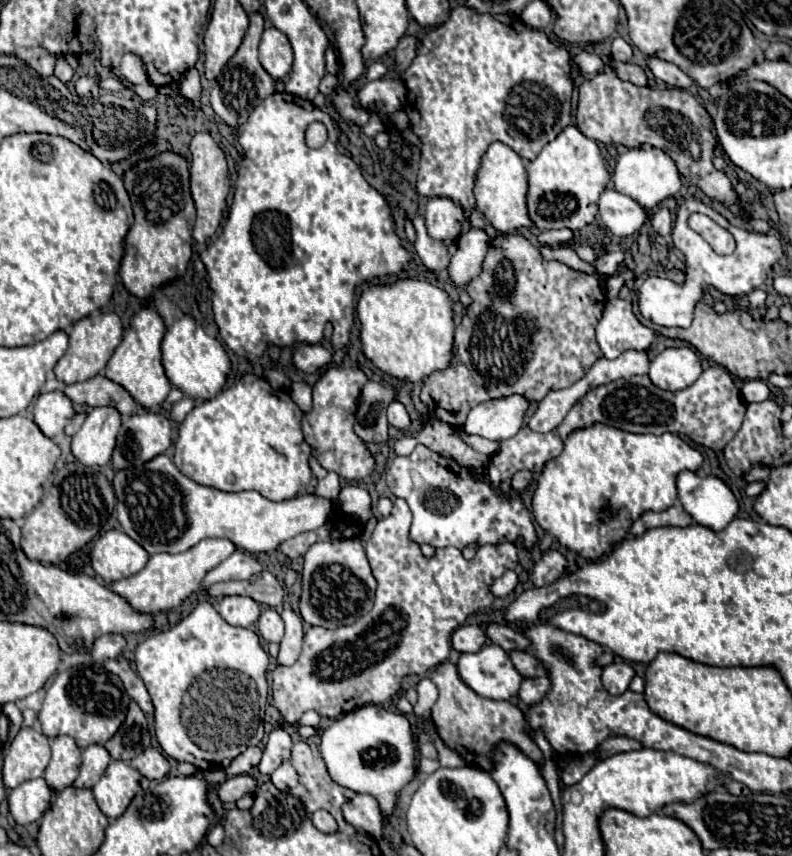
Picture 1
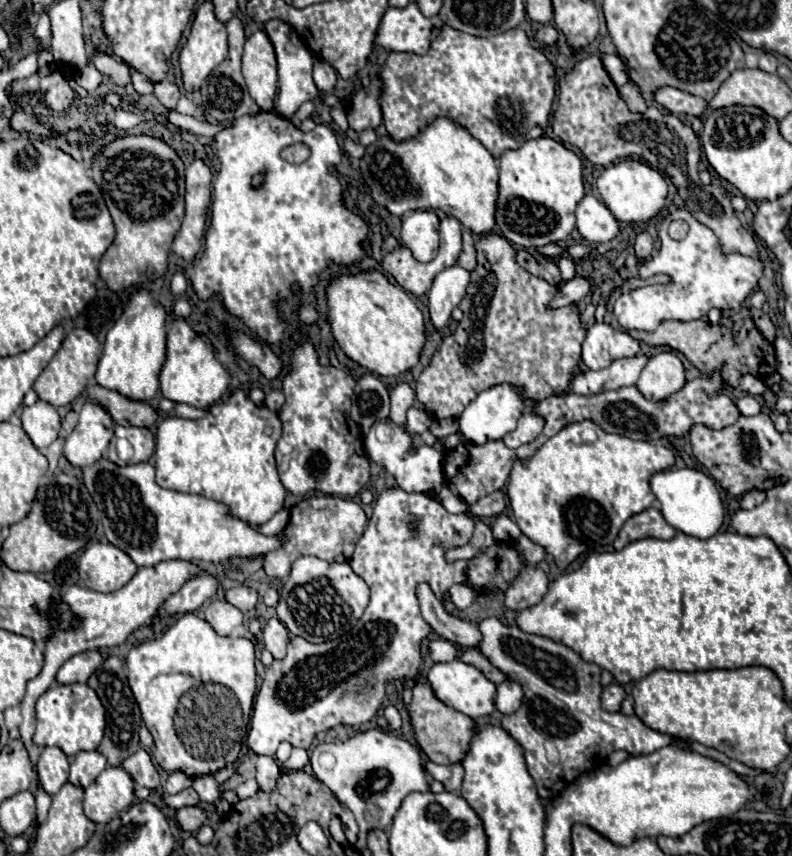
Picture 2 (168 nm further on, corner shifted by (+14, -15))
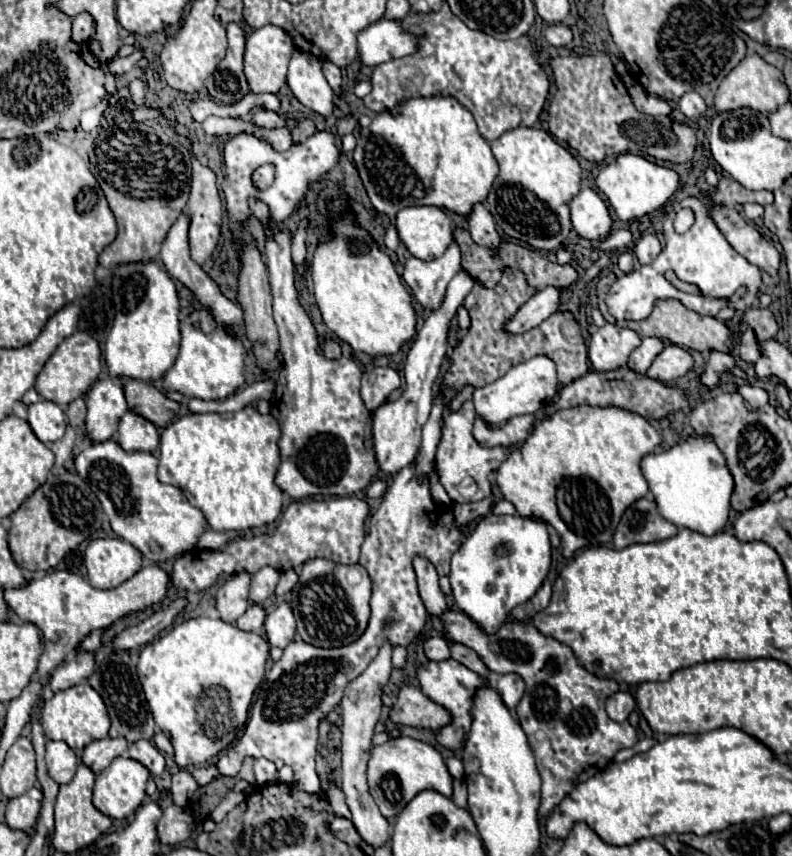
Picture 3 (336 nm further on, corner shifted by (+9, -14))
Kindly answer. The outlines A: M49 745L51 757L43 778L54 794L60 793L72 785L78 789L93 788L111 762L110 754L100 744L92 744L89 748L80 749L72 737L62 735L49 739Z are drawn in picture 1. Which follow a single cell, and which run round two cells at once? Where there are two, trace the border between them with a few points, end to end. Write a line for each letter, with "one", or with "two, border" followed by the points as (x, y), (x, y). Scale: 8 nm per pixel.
A: two, border (81, 749), (79, 771), (73, 784)

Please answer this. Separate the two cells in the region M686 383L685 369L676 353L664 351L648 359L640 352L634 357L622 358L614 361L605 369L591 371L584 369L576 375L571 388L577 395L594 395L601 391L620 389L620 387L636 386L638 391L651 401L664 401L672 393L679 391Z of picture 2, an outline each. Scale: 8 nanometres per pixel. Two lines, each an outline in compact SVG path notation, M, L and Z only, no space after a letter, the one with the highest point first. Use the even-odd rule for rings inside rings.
M664 351L649 358L636 388L646 399L664 401L686 383L685 369L676 353Z
M640 352L634 357L618 359L599 371L584 369L576 375L571 388L577 395L594 395L601 391L635 386L648 360L648 357Z

